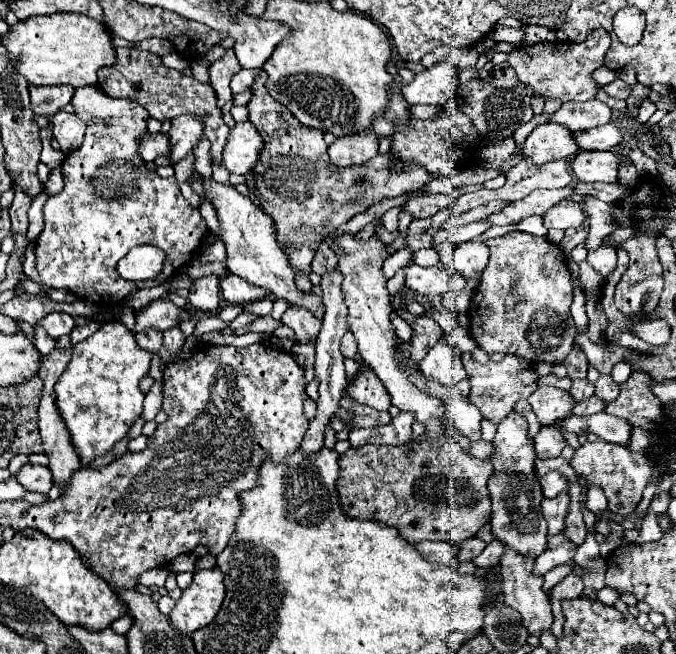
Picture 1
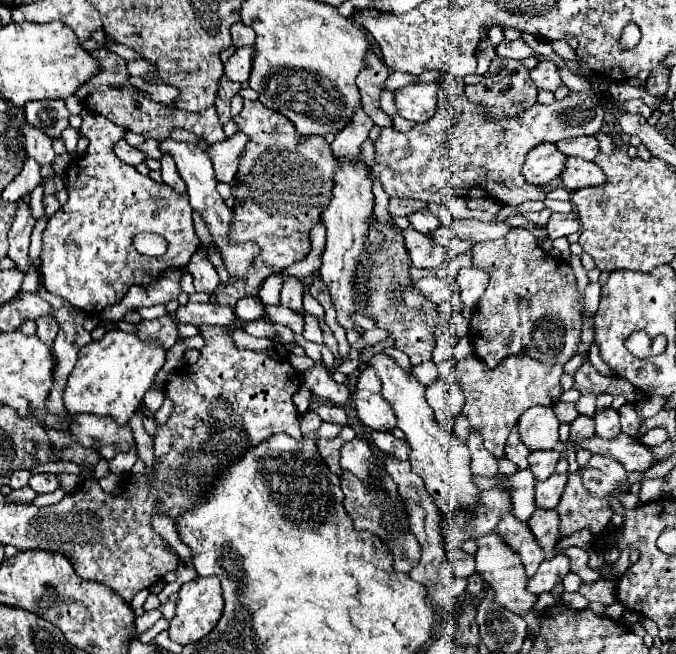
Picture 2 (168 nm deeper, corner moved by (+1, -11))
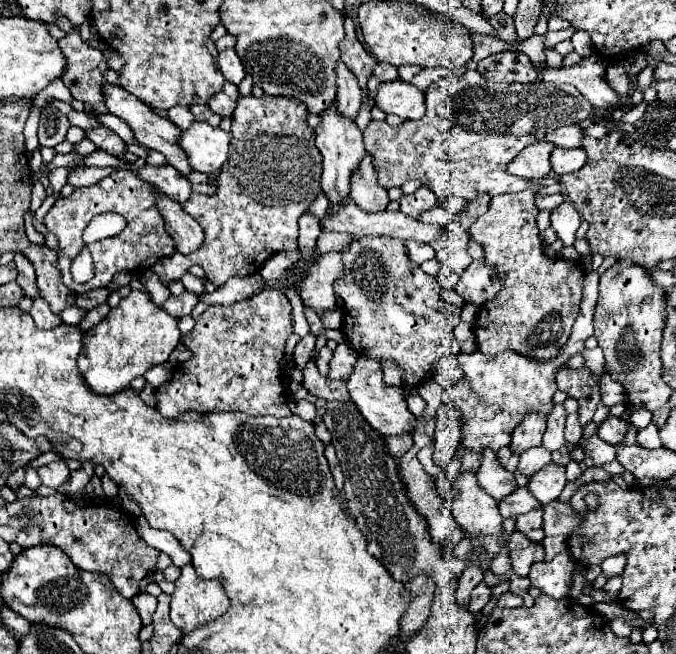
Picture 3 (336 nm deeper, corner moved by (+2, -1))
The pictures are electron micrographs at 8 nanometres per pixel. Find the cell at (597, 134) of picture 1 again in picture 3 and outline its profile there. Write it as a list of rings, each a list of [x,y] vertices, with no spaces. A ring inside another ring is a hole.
[[[566,125],[544,135],[544,141],[554,143],[556,147],[580,147],[582,139],[584,139],[584,131],[576,125]]]

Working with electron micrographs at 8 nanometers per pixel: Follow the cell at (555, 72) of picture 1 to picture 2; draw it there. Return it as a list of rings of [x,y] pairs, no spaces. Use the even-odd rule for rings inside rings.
[[[543,61],[543,63],[537,63],[535,69],[529,71],[529,79],[535,83],[535,87],[541,91],[541,89],[547,89],[547,91],[555,91],[561,83],[559,79],[559,69],[555,67],[553,61]]]

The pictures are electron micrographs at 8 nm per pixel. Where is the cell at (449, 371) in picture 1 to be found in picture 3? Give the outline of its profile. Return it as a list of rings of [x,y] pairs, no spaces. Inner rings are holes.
[[[440,405],[436,413],[436,443],[434,443],[434,463],[440,469],[446,469],[450,459],[454,457],[456,445],[460,443],[460,423],[458,423],[460,411],[456,407]]]

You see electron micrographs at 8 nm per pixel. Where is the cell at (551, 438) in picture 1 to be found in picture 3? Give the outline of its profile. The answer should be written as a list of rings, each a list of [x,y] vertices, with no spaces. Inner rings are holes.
[[[532,447],[528,451],[524,451],[520,455],[520,463],[518,463],[518,471],[526,477],[532,477],[538,469],[542,469],[544,465],[548,465],[550,459],[550,451],[544,447]]]

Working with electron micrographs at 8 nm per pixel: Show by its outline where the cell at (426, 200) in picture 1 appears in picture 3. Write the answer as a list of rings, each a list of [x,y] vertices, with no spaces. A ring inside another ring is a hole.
[[[422,185],[416,193],[404,195],[400,199],[400,211],[406,213],[408,217],[414,217],[414,219],[432,207],[436,207],[436,197],[426,185]]]

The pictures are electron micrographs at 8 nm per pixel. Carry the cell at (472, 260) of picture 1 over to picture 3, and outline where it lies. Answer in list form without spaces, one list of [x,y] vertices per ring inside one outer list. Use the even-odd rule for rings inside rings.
[[[484,259],[472,261],[470,267],[462,273],[460,283],[456,287],[458,295],[472,305],[484,305],[484,301],[490,301],[496,297],[496,293],[502,289],[502,281]]]

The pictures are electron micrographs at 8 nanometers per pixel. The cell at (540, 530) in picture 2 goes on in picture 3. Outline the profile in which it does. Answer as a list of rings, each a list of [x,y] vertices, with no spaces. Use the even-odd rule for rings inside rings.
[[[542,509],[530,511],[526,515],[516,517],[516,531],[524,533],[532,543],[540,543],[544,539],[544,531],[542,531]]]

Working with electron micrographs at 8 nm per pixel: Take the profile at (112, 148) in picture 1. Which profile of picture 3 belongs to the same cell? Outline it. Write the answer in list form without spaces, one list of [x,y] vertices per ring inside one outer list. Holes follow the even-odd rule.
[[[122,169],[112,173],[110,177],[102,179],[98,185],[80,187],[70,197],[58,199],[54,203],[54,207],[46,213],[44,227],[48,231],[56,233],[60,239],[60,251],[58,251],[60,263],[58,263],[58,267],[60,267],[64,285],[68,285],[74,293],[86,293],[90,289],[106,287],[110,283],[110,279],[120,271],[150,269],[158,259],[172,255],[174,253],[174,241],[166,233],[164,219],[160,217],[160,213],[156,211],[154,205],[156,205],[156,195],[152,193],[150,183],[142,181],[136,173],[122,171]],[[108,211],[120,213],[126,219],[126,227],[116,237],[108,237],[108,239],[102,239],[102,241],[88,245],[92,259],[94,259],[94,277],[88,283],[78,285],[78,283],[74,283],[74,279],[70,275],[70,261],[84,247],[82,231],[92,221],[92,217],[96,217],[100,213],[108,213]]]

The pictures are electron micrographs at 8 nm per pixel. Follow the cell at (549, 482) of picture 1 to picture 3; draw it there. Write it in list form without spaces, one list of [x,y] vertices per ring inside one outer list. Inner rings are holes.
[[[548,463],[544,469],[540,469],[536,475],[530,477],[528,491],[542,505],[548,505],[550,501],[554,501],[562,493],[564,485],[566,485],[566,467],[556,465],[556,463]]]

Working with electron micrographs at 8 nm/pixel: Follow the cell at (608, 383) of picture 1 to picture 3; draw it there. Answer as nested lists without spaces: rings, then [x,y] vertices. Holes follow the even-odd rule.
[[[608,417],[608,419],[602,423],[598,435],[600,435],[604,441],[608,441],[610,445],[618,445],[618,443],[624,441],[624,435],[628,433],[628,429],[630,429],[630,421],[622,421],[622,419],[618,419],[618,417]]]

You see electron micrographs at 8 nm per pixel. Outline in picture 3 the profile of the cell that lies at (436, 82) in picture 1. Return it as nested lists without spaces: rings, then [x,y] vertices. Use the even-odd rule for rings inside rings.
[[[400,79],[380,83],[374,95],[374,105],[380,107],[384,113],[394,113],[402,119],[420,119],[424,117],[426,109],[424,91]]]

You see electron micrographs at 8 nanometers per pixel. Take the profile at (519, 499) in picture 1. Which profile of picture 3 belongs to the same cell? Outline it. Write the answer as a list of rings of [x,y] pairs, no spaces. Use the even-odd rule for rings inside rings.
[[[514,531],[510,535],[508,551],[510,551],[512,571],[516,575],[520,575],[520,577],[528,575],[528,569],[532,567],[532,563],[544,561],[544,547],[542,547],[542,543],[532,543],[518,531]]]

